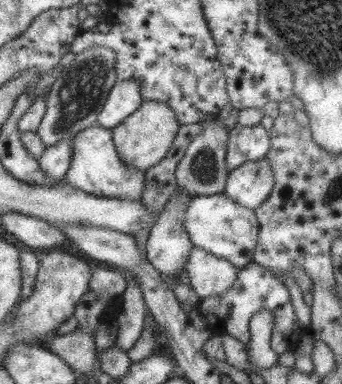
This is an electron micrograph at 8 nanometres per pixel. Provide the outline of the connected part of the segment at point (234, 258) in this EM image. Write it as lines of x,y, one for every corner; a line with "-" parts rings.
223,193
196,195
190,199
183,212
182,226
193,247
227,260
238,270
252,261
259,227
256,215
252,209
236,204

